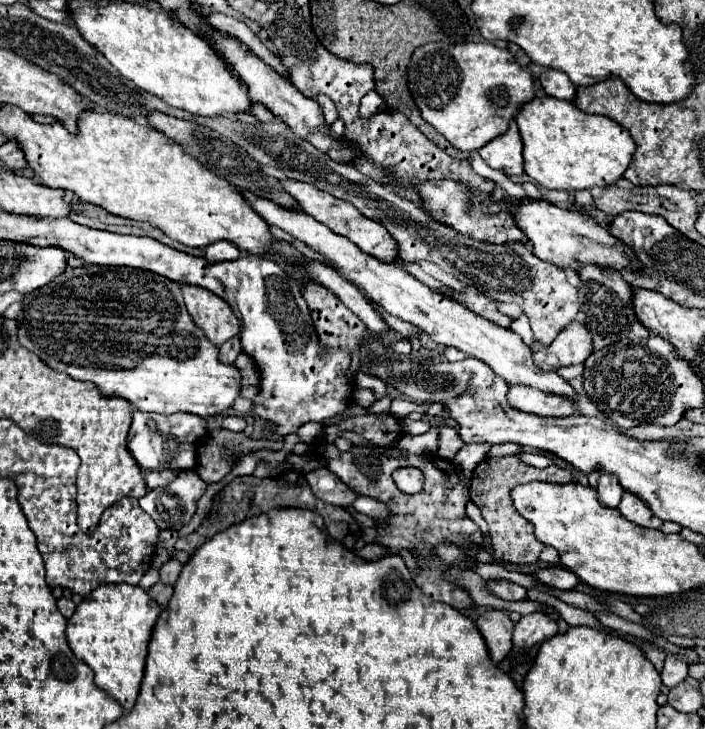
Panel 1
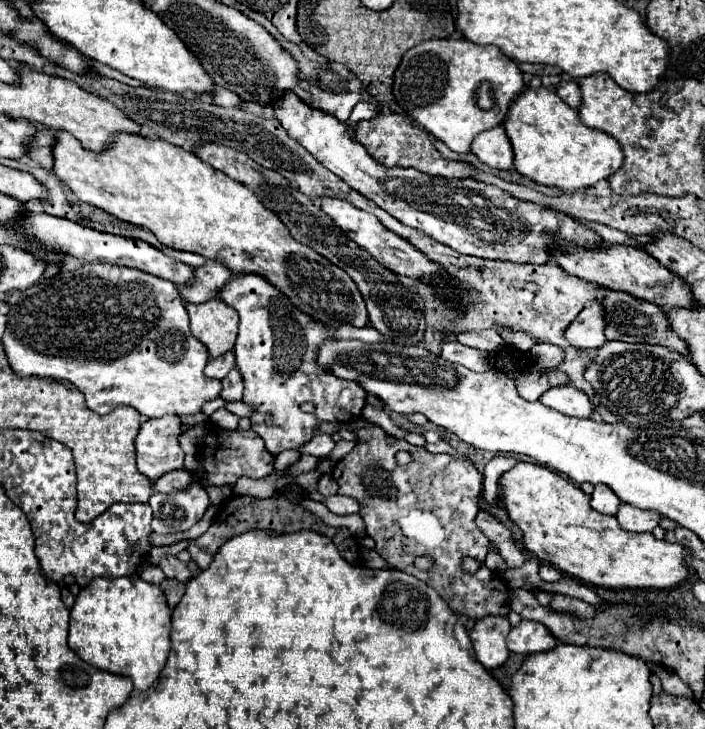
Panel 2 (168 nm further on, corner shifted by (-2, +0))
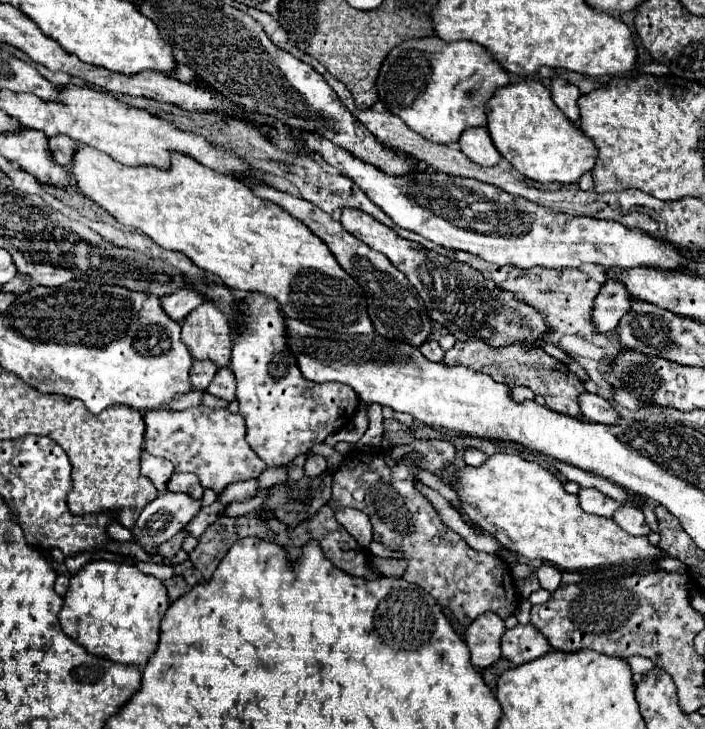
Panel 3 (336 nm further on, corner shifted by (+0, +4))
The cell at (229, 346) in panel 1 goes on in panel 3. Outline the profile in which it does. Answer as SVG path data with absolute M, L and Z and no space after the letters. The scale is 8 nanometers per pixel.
M194 361L192 371L190 371L192 387L198 391L204 391L216 373L218 373L218 365L214 365L210 361Z

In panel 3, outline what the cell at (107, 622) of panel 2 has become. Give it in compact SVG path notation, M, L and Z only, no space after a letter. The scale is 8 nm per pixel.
M88 561L72 579L58 615L62 631L88 653L114 663L144 667L158 649L160 623L170 601L160 579L144 575L138 567L114 561Z

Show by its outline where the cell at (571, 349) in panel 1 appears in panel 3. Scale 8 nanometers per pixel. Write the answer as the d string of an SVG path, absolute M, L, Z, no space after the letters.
M606 281L594 301L592 323L598 331L608 333L618 325L620 317L628 309L630 309L630 295L624 289L624 285L618 281Z

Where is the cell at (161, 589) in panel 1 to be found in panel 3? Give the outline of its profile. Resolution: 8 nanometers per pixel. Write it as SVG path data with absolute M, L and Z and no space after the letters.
M174 575L172 579L164 581L164 585L166 585L166 589L168 589L168 597L170 597L170 601L176 601L178 597L182 597L182 595L190 589L190 585L184 581L182 575Z

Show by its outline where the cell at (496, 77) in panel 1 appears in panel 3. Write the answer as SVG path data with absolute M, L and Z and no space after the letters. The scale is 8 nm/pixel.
M440 37L410 39L400 43L384 59L376 89L386 109L398 115L412 131L434 143L456 143L468 127L486 125L486 103L494 91L510 83L510 73L490 55L490 51L474 41L444 41Z

